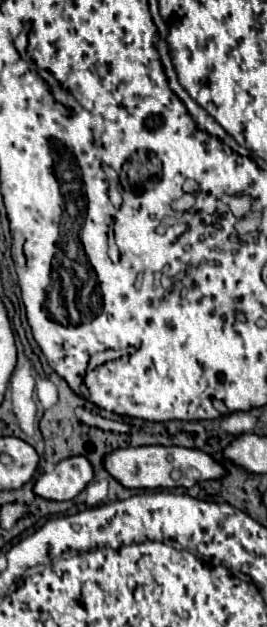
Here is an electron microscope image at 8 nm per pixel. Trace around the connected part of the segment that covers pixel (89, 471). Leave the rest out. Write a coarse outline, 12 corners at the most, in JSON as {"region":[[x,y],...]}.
{"region":[[72,456],[44,472],[34,492],[72,500],[92,480],[88,458]]}

